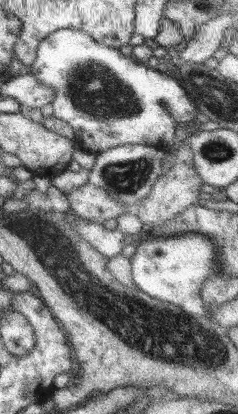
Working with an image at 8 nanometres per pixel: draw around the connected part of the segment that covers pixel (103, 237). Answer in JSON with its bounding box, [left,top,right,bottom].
[71,217,126,258]

